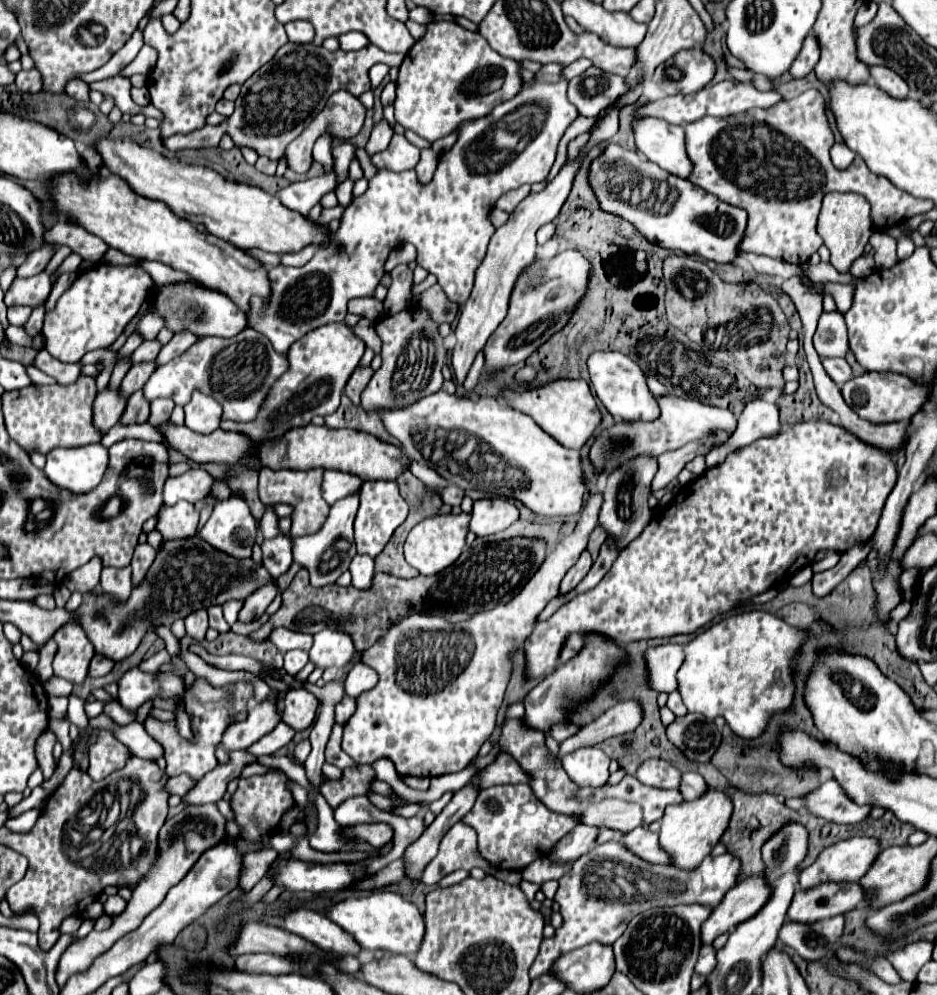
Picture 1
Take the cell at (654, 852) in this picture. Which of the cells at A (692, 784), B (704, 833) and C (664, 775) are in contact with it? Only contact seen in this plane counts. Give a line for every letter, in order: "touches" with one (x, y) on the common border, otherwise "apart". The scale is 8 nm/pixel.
A: apart
B: touches (662, 849)
C: apart

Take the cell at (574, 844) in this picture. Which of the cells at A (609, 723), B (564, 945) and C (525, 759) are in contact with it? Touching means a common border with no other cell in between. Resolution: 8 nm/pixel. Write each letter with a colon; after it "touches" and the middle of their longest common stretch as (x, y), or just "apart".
A: apart
B: touches (586, 853)
C: touches (591, 824)

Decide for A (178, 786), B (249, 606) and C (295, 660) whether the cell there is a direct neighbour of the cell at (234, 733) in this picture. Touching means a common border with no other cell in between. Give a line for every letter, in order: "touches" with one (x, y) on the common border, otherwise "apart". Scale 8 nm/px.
A: apart
B: apart
C: apart

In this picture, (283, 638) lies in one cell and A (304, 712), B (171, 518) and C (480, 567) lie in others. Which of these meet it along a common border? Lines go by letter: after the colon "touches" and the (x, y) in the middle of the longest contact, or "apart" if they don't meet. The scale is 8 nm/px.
A: apart
B: apart
C: touches (289, 629)

